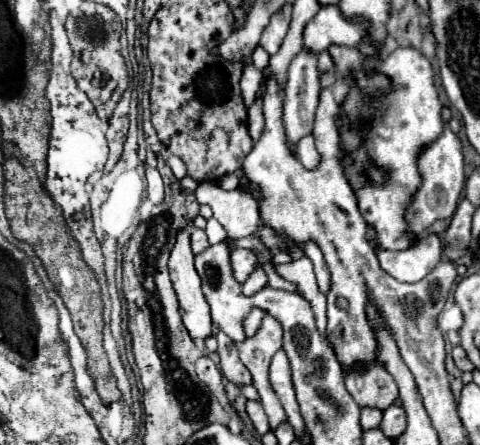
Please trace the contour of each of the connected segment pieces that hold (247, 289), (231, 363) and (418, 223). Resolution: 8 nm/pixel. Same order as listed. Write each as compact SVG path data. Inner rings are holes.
M256 267L253 273L242 285L242 292L246 296L251 296L266 287L266 283L268 283L268 277L266 277L264 269L262 269L262 267Z
M222 331L216 335L218 339L218 355L220 355L220 369L222 369L222 375L242 387L242 385L250 385L252 383L252 377L250 377L250 371L242 365L240 357L238 357L238 349L236 349L236 343L224 335Z
M444 107L442 109L442 117L446 119L444 125L444 133L438 137L438 141L434 141L432 145L428 145L422 153L420 159L420 173L422 173L422 187L416 191L414 201L408 207L408 223L410 223L410 231L414 233L414 237L424 237L426 233L430 233L430 225L436 219L444 219L444 217L452 217L460 193L464 189L464 159L462 159L462 147L458 137L450 131L448 127L448 119L450 119L450 109Z

